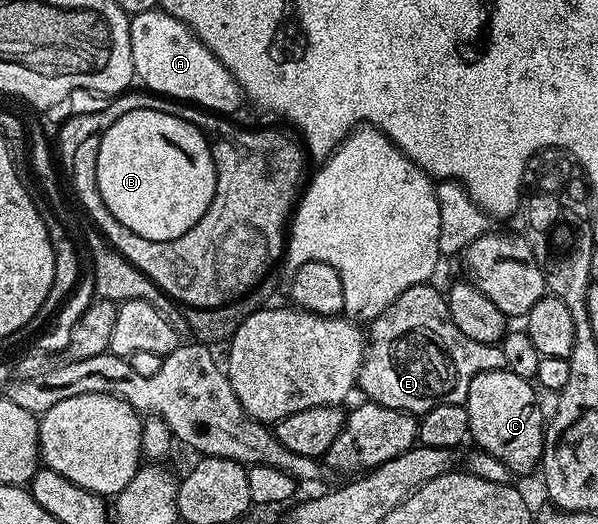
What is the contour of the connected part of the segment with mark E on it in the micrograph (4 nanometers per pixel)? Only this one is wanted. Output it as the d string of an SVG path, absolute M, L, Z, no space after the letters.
M420 283L411 289L407 289L403 293L399 293L399 297L395 297L395 301L391 305L387 305L387 309L383 309L383 313L379 313L379 317L375 317L367 327L367 342L365 345L365 360L361 363L359 369L359 377L357 378L357 387L362 391L364 398L370 403L378 403L387 409L399 409L400 411L408 411L410 415L418 417L425 414L426 411L435 409L435 405L455 405L456 403L464 404L467 397L467 389L471 389L471 381L478 373L491 373L492 371L504 371L505 362L503 361L503 349L495 343L480 343L479 341L471 341L471 337L466 337L459 325L455 325L455 321L451 321L451 313L449 305L444 294L441 295L429 283Z

